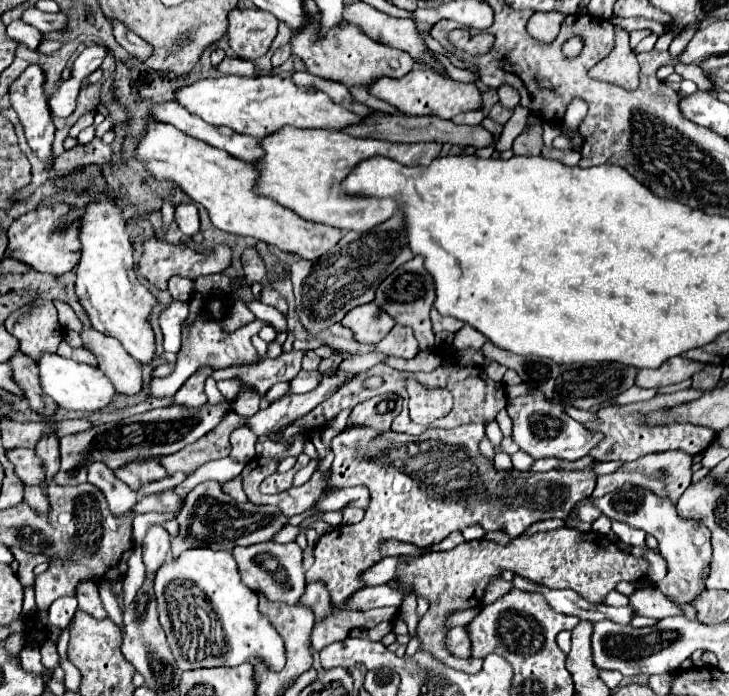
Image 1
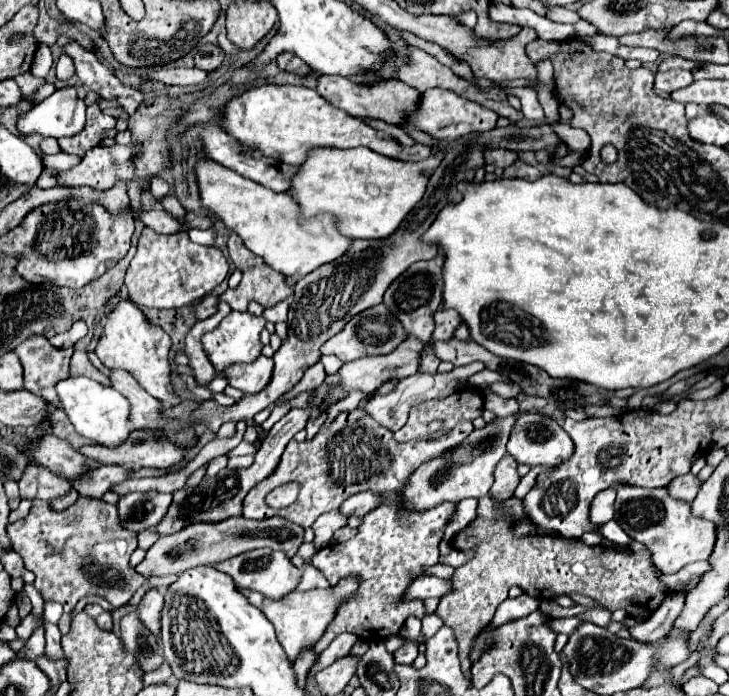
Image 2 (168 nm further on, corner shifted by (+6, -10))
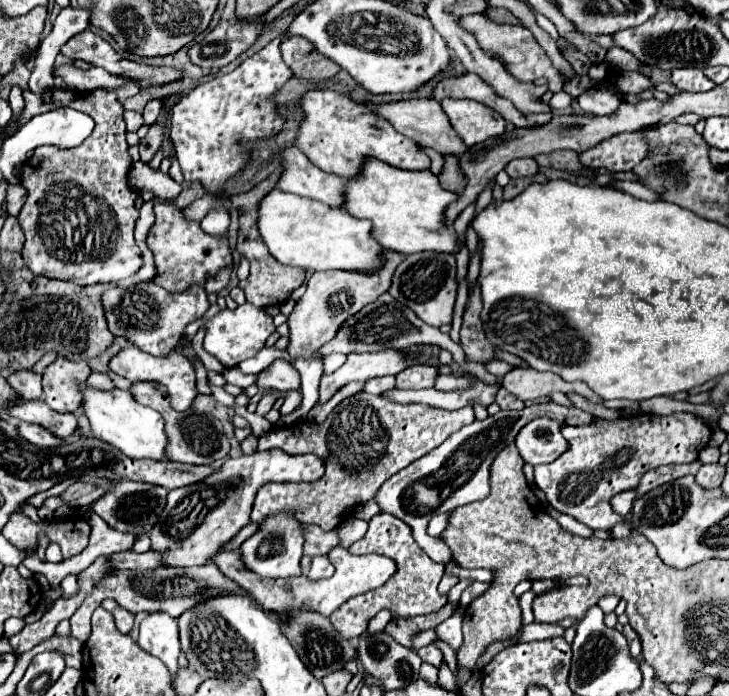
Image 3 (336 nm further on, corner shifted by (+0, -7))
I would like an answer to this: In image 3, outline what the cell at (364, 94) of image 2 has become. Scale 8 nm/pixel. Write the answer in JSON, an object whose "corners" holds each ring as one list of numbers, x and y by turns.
{"corners":[[412,99,412,101,398,101,398,103,386,103,386,105,366,105,370,107,374,113,384,115,384,119,388,119,396,131,400,131,402,135,408,135,410,139,414,139,416,143,436,149,440,155,454,155,460,157,464,151,468,151,468,147,464,145,464,141,456,135,456,131,452,129,446,113,442,111,440,103,436,99]]}

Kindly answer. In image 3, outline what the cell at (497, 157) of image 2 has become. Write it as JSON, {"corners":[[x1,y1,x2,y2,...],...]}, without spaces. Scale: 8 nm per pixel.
{"corners":[[514,159,506,165,506,173,512,177,512,179,518,179,518,177,532,177,538,173,538,163,534,159]]}

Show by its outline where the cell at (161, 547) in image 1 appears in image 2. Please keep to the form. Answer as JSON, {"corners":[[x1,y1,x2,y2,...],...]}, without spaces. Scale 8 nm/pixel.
{"corners":[[150,588,142,596,142,600,138,604,138,610,136,610,138,616,140,616,140,620,144,622,144,626,154,636,158,636,158,632,160,632,160,610,162,610,162,604,164,604,164,598,158,592,158,588]]}

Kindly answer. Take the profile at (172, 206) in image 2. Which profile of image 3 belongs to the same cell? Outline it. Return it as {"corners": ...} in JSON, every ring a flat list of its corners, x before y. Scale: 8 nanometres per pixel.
{"corners":[[142,161,132,165,128,179,132,187,136,187,136,191,150,191,154,197,162,201,172,201,182,191,182,187,168,173,152,169,148,163]]}

